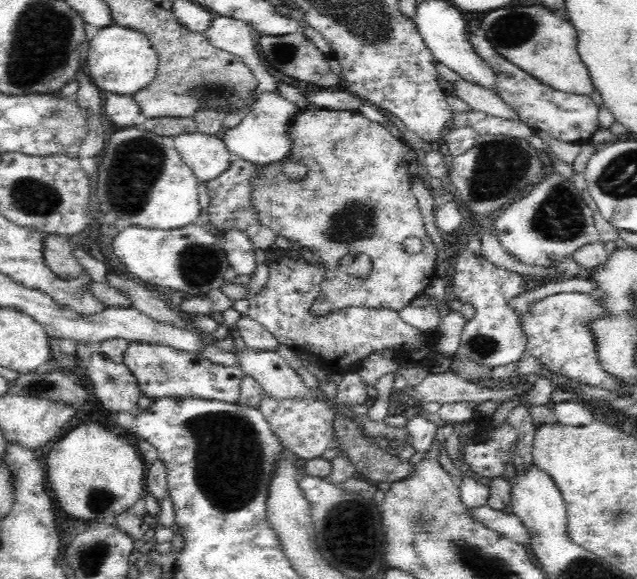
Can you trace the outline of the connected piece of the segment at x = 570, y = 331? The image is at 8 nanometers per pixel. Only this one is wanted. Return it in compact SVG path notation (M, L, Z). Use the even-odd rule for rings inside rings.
M562 293L544 297L523 318L523 331L527 333L528 340L526 351L554 374L580 384L618 391L618 383L597 365L594 336L590 334L590 323L602 315L603 309L588 293Z

